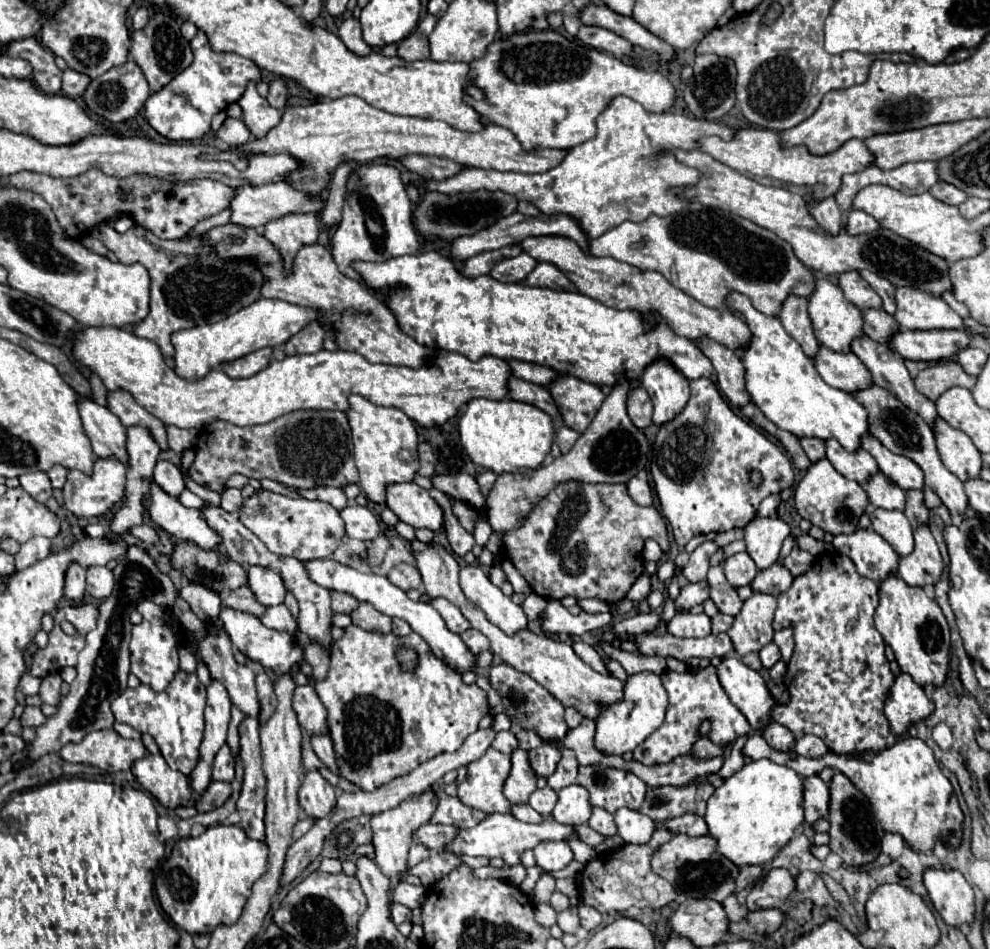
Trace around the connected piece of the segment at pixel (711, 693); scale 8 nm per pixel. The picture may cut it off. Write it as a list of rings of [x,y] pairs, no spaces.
[[[710,665],[706,669],[698,671],[686,671],[686,673],[674,673],[666,671],[662,673],[662,685],[668,693],[668,711],[666,711],[666,721],[644,741],[634,749],[634,759],[644,763],[644,765],[658,765],[658,763],[668,763],[676,755],[692,753],[692,743],[698,737],[698,725],[708,719],[712,723],[710,739],[724,747],[728,741],[734,741],[736,737],[750,733],[750,723],[742,715],[742,711],[728,699],[724,693],[722,685],[718,683],[716,669]]]

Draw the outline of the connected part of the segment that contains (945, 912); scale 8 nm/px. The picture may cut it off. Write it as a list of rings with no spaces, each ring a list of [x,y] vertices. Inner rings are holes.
[[[926,869],[924,885],[946,925],[968,925],[974,917],[974,891],[956,869]]]

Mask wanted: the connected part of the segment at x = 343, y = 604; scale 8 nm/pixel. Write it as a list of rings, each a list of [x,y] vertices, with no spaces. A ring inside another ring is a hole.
[[[332,591],[332,611],[334,613],[346,613],[346,615],[350,615],[358,605],[360,603],[354,597],[350,597],[348,593]]]

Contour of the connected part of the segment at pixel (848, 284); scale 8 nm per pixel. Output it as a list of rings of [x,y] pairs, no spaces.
[[[848,271],[840,275],[840,289],[844,291],[844,297],[854,303],[858,309],[880,309],[882,299],[870,289],[870,285],[856,273]]]

